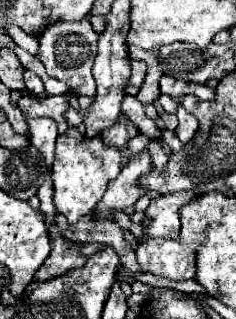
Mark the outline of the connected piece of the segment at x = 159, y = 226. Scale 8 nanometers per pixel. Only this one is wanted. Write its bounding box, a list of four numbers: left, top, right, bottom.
[145,191,199,239]

